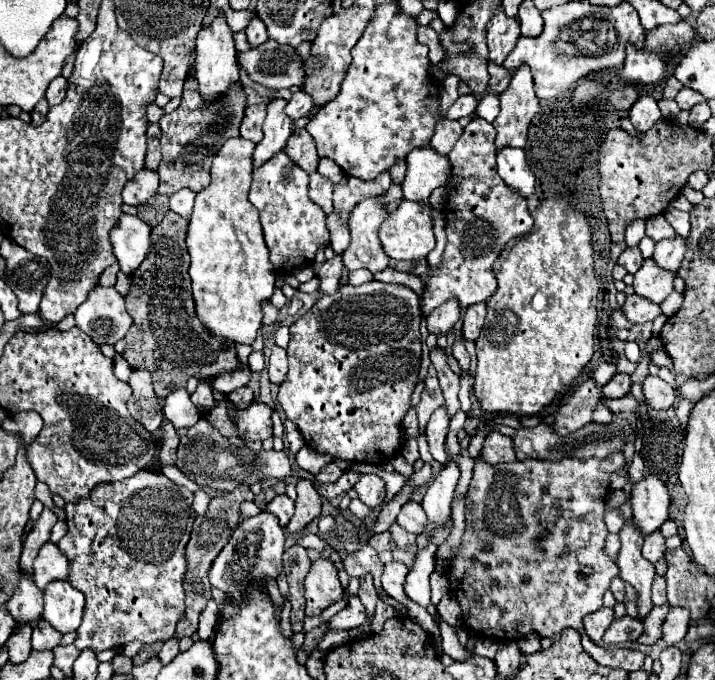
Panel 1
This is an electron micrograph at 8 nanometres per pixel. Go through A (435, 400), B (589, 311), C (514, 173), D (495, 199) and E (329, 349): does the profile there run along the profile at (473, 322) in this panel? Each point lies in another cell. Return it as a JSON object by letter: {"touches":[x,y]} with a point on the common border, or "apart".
{"A":"apart","B":{"touches":[483,322]},"C":"apart","D":{"touches":[477,303]},"E":"apart"}

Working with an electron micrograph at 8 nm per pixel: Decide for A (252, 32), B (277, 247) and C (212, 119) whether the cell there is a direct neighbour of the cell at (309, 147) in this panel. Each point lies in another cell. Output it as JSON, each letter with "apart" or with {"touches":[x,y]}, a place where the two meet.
{"A":"apart","B":{"touches":[295,163]},"C":"apart"}

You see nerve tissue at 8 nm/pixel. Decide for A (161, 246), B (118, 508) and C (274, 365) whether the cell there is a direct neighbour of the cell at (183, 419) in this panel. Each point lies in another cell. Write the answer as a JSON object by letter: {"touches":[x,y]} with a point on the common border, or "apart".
{"A":{"touches":[174,391]},"B":"apart","C":"apart"}

